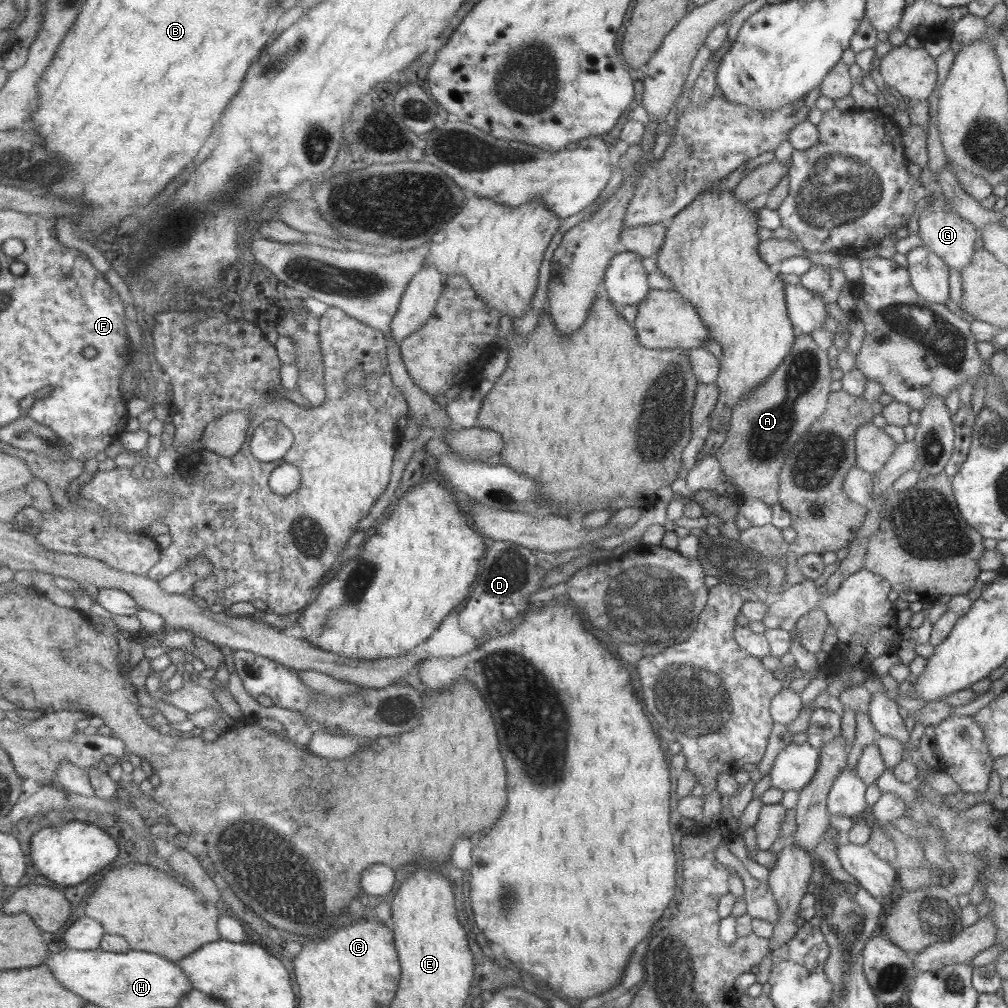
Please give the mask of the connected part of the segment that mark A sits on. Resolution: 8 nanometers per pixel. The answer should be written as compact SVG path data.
M805 333L797 334L794 338L789 354L783 358L783 362L770 374L765 382L756 386L748 396L742 398L730 412L730 424L727 436L721 447L713 453L721 468L728 478L727 482L735 490L735 503L745 498L756 498L765 502L767 506L778 503L777 473L781 470L781 464L791 450L793 442L797 442L809 429L827 406L829 383L832 381L829 360L825 349L818 347Z

